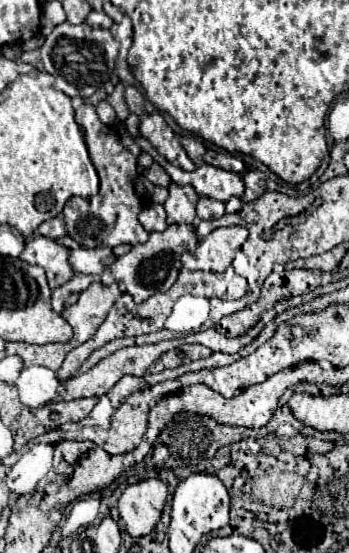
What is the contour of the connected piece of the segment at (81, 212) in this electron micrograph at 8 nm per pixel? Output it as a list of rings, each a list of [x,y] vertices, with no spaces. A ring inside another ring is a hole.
[[[84,103],[82,107],[78,107],[76,121],[82,125],[86,133],[86,145],[90,151],[90,159],[100,177],[100,191],[94,197],[86,197],[86,199],[72,197],[66,203],[64,219],[66,219],[68,235],[88,249],[98,247],[98,245],[116,247],[122,243],[132,243],[132,245],[144,243],[148,239],[148,233],[138,223],[138,213],[144,201],[134,191],[134,179],[138,177],[138,159],[128,149],[124,149],[116,131],[100,123],[94,105]]]

